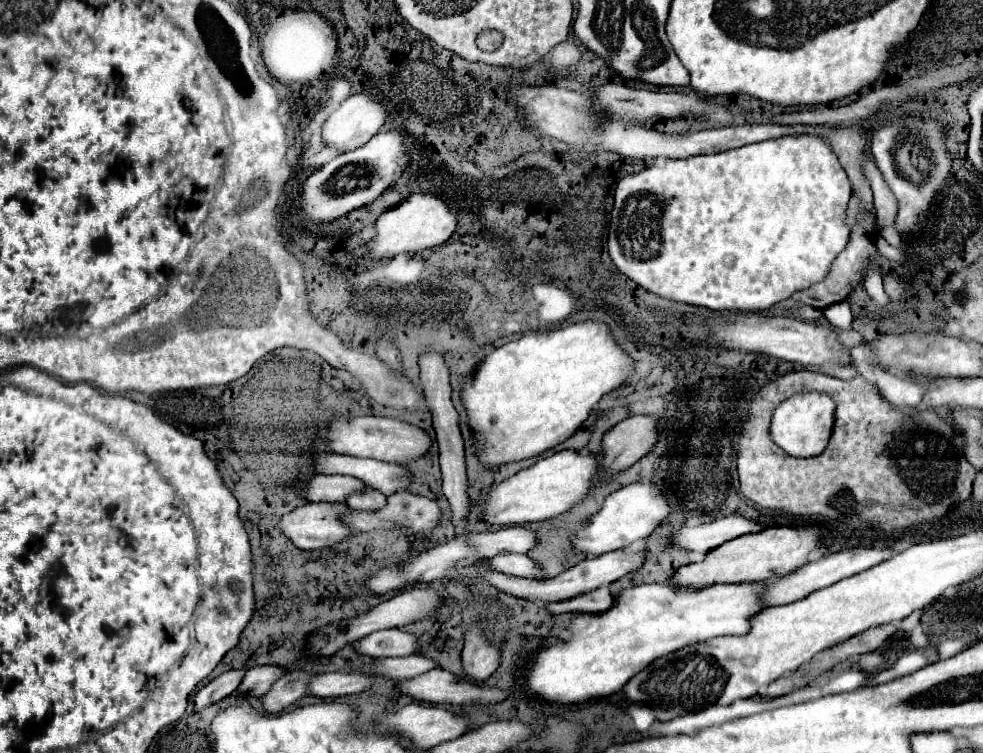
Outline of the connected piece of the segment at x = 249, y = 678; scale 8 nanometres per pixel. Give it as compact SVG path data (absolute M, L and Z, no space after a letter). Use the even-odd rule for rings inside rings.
M280 667L248 669L238 691L250 693L250 695L256 695L256 691L258 691L258 697L262 697L262 695L266 695L266 691L270 691L270 687L272 687L272 683L276 683L276 679L284 677L284 673L288 673L288 671L280 671Z

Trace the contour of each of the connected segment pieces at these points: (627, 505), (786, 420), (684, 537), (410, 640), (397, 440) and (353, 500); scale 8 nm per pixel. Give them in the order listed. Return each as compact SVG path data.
M638 481L608 495L604 501L604 507L592 517L590 525L586 525L574 535L572 543L578 551L586 553L586 557L596 557L608 551L624 549L630 543L648 539L654 533L654 529L658 529L666 521L670 511L672 511L672 505L668 503L666 493L660 485Z
M800 393L794 395L776 407L772 417L772 439L780 445L786 453L794 457L814 457L820 455L830 439L832 425L834 425L834 401L826 393Z
M730 515L722 521L714 521L704 527L682 527L680 531L676 531L672 543L682 549L706 555L706 551L712 551L730 539L736 539L746 533L758 533L762 529L766 529L764 523L740 515Z
M384 629L358 639L354 647L358 653L368 657L406 657L416 653L420 643L414 633L406 633L402 629Z
M354 417L354 419L336 419L328 427L328 445L334 453L370 457L388 463L406 463L426 455L432 447L430 435L410 423L390 419L390 417Z
M370 489L370 491L360 491L356 495L350 495L346 499L346 505L356 511L378 511L386 505L386 497L380 491Z

